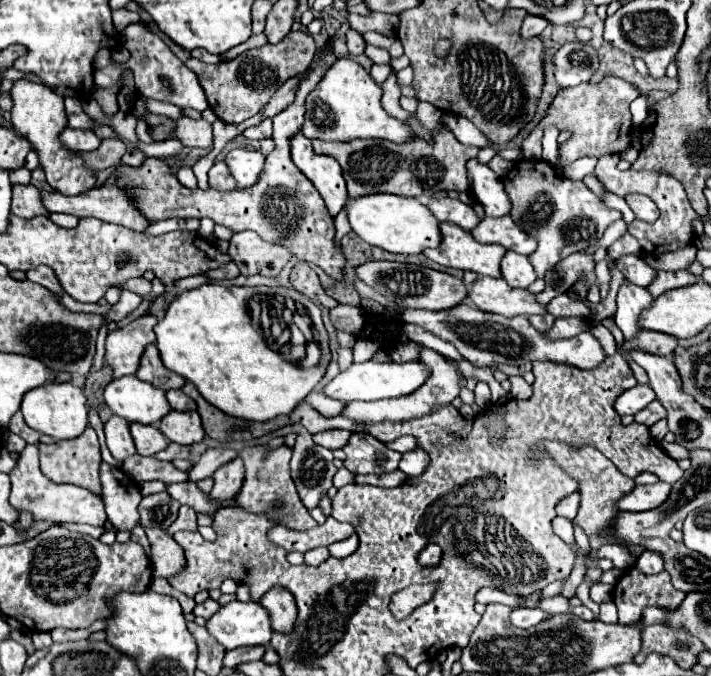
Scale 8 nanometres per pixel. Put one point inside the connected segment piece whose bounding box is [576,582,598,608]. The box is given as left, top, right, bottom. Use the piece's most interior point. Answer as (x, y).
(583, 593)

